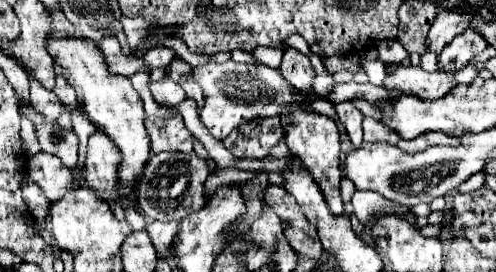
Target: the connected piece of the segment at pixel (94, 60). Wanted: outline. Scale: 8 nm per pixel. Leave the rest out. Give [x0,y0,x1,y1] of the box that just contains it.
[47,36,151,200]

